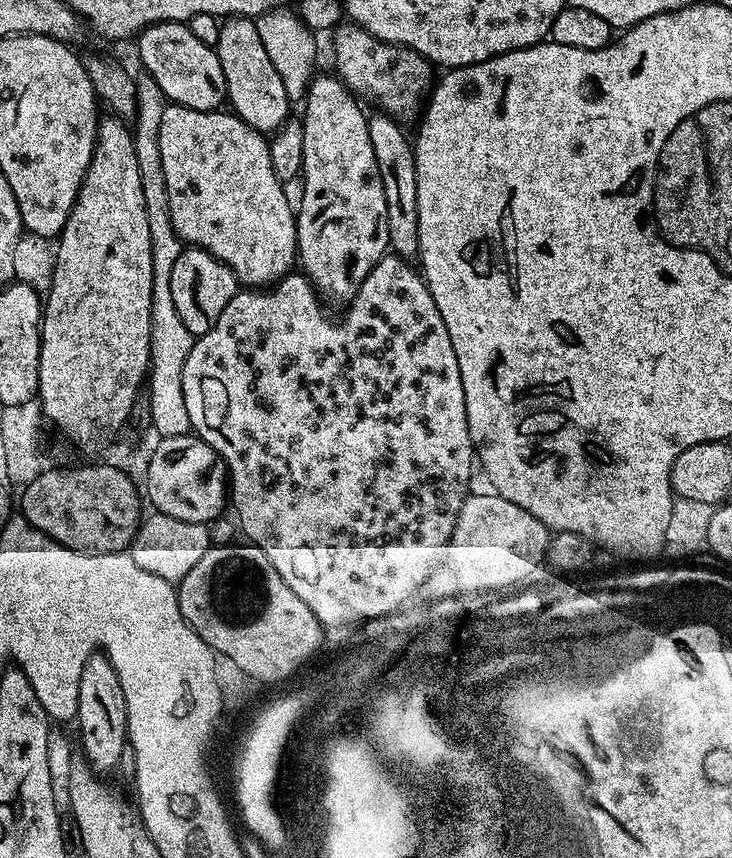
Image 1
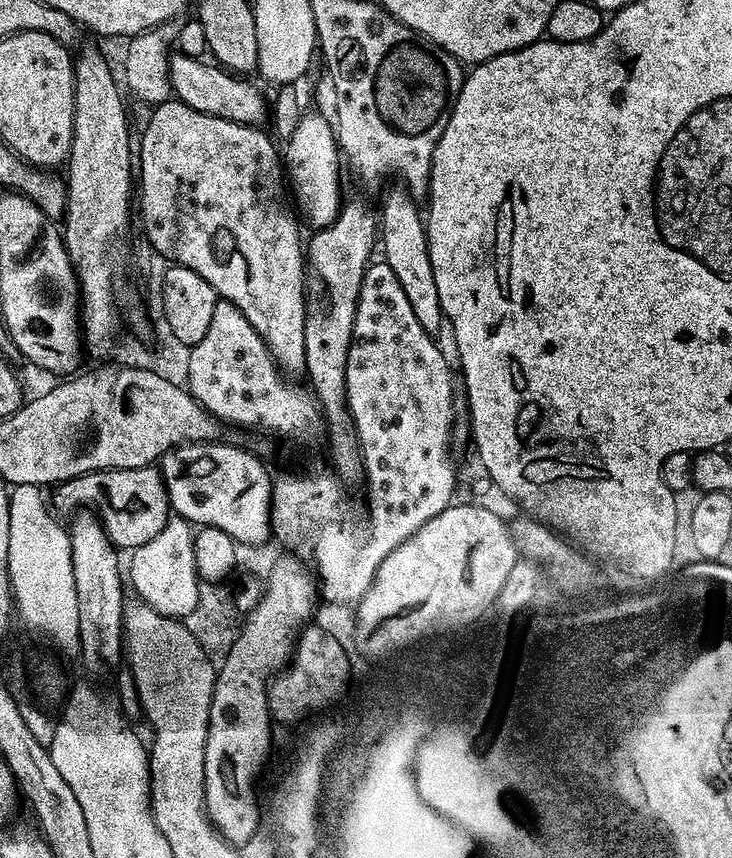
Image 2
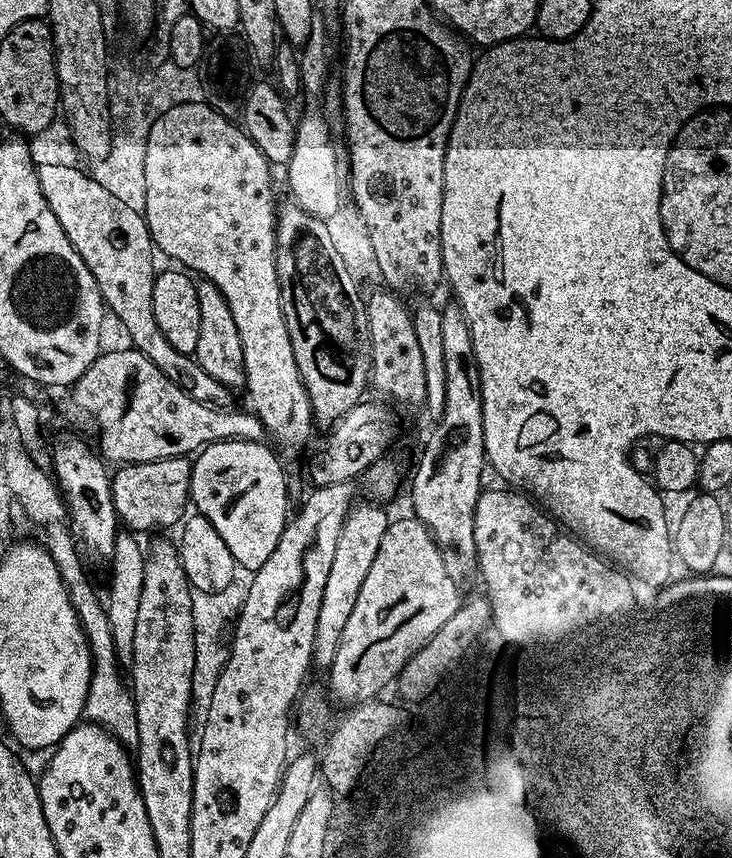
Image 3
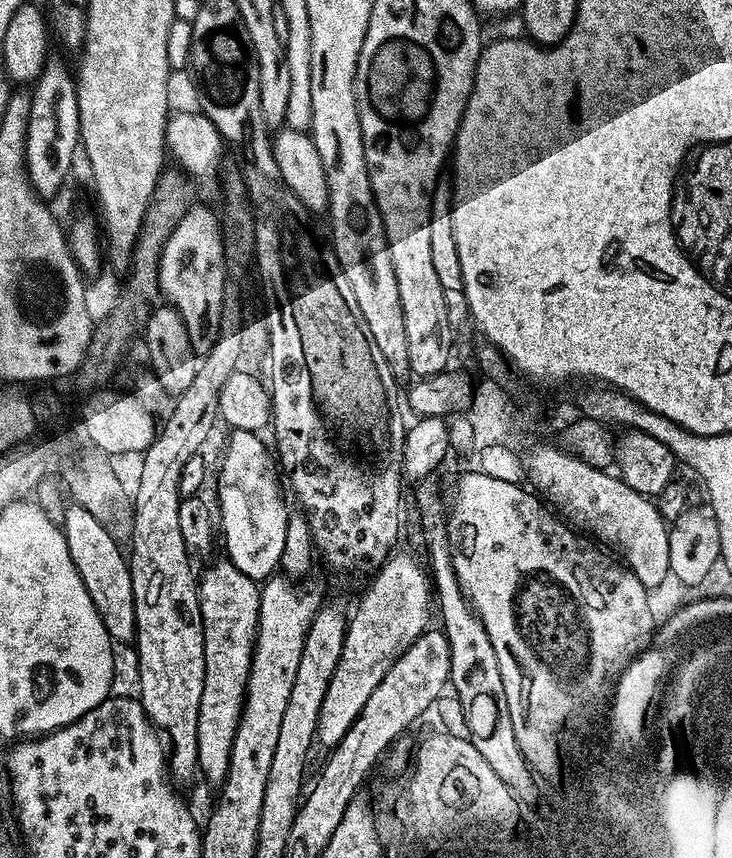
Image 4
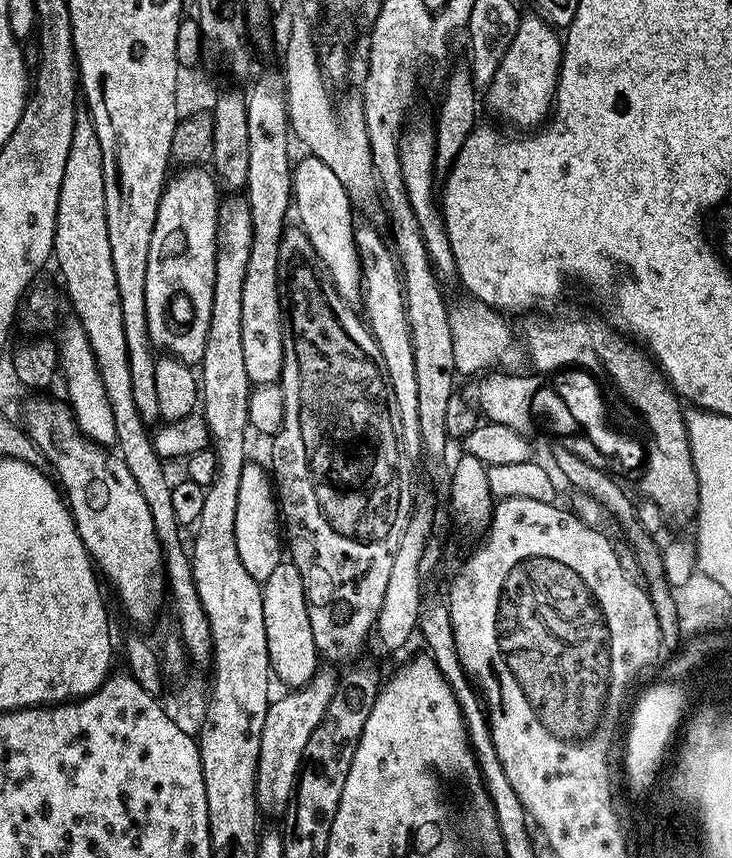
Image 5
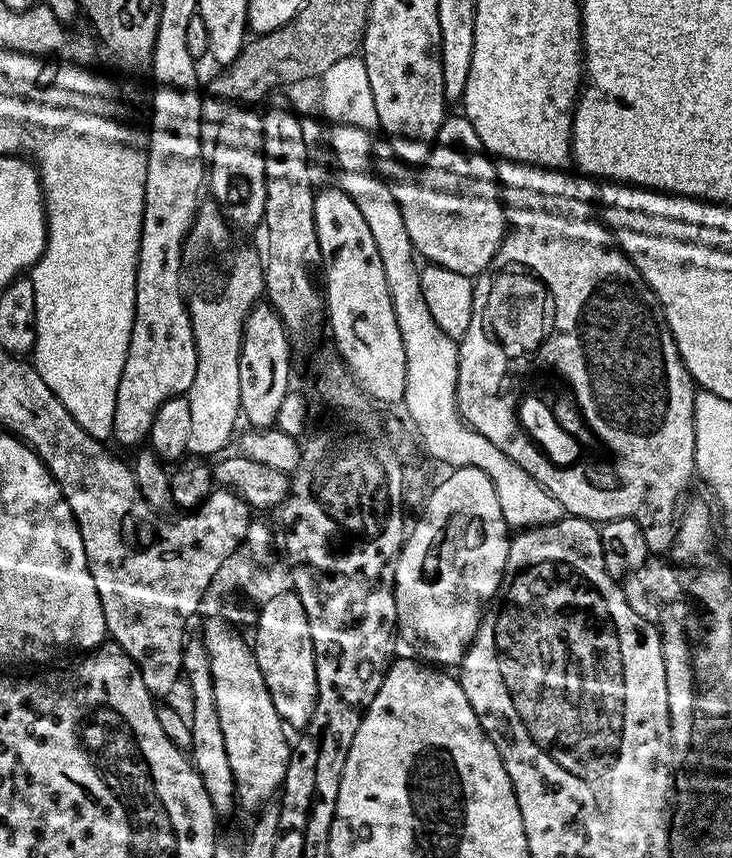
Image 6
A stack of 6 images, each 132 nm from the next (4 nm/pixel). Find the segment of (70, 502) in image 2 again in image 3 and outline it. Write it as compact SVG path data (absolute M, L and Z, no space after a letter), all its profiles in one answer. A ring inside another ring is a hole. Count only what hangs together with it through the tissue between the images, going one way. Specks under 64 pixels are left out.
M188 456L162 458L145 464L134 464L131 467L120 466L116 470L117 472L111 473L112 498L121 525L127 526L133 533L141 534L140 532L148 532L151 528L179 525L185 519L192 495L192 460Z

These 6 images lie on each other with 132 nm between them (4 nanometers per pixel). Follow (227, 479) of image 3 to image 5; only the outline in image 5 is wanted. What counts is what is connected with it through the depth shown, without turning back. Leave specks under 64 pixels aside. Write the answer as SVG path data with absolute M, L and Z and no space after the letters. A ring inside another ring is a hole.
M252 462L245 463L238 482L238 506L236 507L238 558L242 558L242 566L246 566L246 574L261 582L270 578L270 574L274 574L274 566L282 562L280 537L282 520L278 515L278 500L274 495L273 481L265 469L264 472Z

